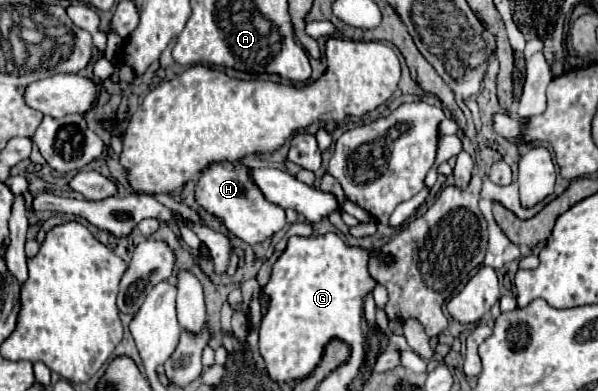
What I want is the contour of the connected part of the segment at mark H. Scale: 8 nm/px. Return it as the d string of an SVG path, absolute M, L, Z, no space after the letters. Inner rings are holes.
M221 161L221 163L211 163L199 177L195 185L195 201L211 215L223 221L227 227L229 235L239 237L241 241L249 245L263 243L265 239L273 237L277 231L283 229L285 225L285 209L267 201L265 195L259 191L259 187L253 183L249 167L231 163L231 161Z

